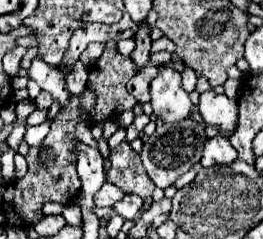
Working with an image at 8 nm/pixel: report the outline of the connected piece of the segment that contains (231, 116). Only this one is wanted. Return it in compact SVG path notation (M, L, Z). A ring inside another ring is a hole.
M212 90L200 94L198 106L204 122L208 126L218 126L220 136L232 136L238 126L238 102L230 100L224 94L216 94Z

